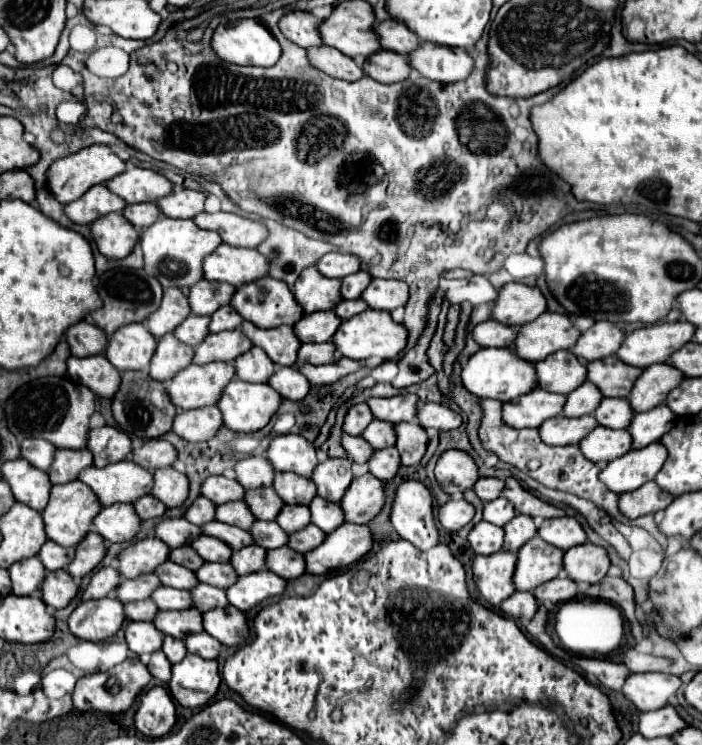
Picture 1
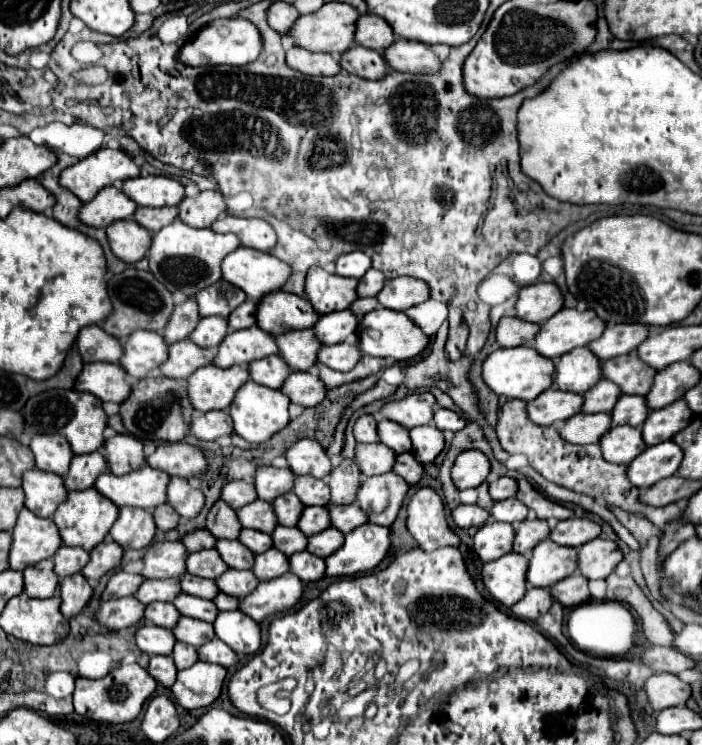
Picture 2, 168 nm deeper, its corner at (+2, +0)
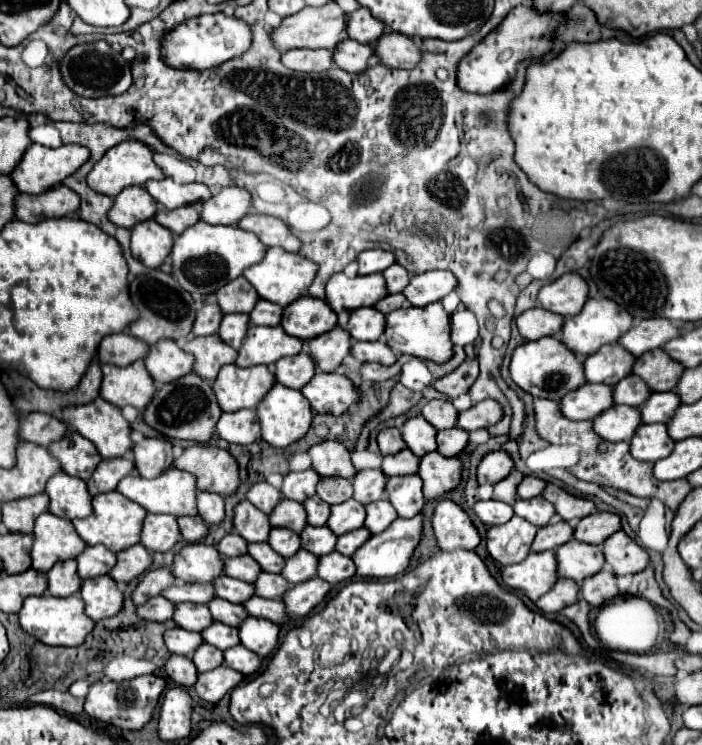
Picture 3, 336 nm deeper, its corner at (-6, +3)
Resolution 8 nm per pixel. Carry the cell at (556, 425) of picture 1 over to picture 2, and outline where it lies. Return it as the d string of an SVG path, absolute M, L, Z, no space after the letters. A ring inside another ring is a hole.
M578 413L576 417L570 417L562 427L560 435L576 445L588 445L598 443L600 435L608 433L612 427L612 415L610 413Z

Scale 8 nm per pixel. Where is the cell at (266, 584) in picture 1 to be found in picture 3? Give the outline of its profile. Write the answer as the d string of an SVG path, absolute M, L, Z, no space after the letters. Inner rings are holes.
M314 576L314 578L306 580L306 582L298 582L296 586L288 588L286 594L280 600L286 606L288 616L302 618L326 598L328 590L330 590L330 584L324 582L322 578Z

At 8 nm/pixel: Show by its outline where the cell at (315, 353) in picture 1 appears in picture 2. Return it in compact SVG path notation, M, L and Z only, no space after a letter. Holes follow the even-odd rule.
M344 341L338 345L324 345L318 353L320 363L336 371L350 371L360 361L360 357L362 353L360 349L356 349L356 343L352 341Z

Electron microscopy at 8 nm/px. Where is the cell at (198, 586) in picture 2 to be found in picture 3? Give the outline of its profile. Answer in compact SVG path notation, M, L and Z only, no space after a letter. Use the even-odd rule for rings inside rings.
M218 576L218 578L214 578L212 586L216 590L216 596L220 596L220 598L232 602L232 604L242 604L244 598L254 596L252 584L236 580L236 578L230 578L230 576Z

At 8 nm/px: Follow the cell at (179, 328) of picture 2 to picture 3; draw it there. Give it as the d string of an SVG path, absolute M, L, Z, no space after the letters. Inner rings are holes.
M202 304L202 308L196 312L196 320L192 326L192 334L194 336L210 336L216 334L218 326L220 326L220 318L222 318L222 310L216 304Z

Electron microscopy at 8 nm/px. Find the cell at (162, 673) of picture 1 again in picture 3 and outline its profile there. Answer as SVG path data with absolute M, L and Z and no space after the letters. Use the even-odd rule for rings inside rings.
M172 654L164 664L164 672L180 686L194 686L196 684L198 670L188 656Z

